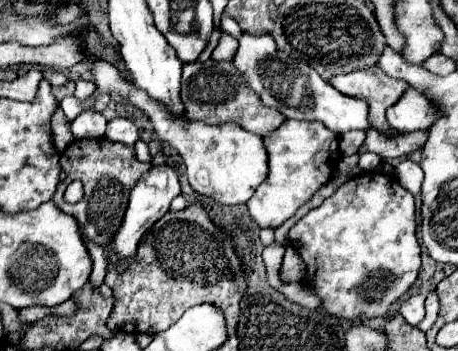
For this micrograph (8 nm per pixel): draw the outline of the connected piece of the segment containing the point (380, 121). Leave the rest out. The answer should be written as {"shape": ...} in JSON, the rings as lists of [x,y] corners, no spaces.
{"shape":[[[375,64],[375,66],[363,68],[363,70],[335,76],[335,78],[331,78],[331,84],[339,92],[345,92],[349,96],[361,96],[361,98],[369,100],[369,122],[373,124],[373,128],[393,134],[393,130],[389,128],[389,124],[385,120],[385,110],[401,98],[401,94],[409,86],[405,80],[389,78]]]}

